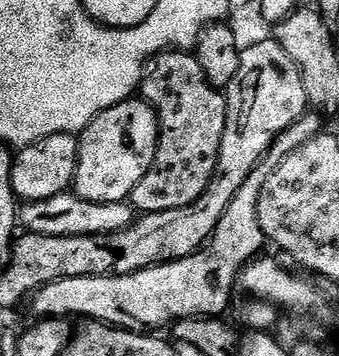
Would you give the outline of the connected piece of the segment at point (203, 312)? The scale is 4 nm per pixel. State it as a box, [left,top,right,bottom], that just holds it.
[33,114,323,330]

